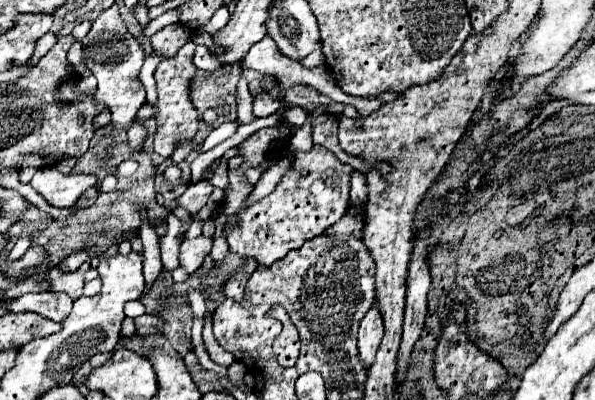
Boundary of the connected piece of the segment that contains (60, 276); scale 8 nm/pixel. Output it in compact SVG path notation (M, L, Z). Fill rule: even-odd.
M91 257L84 262L84 267L74 271L74 273L62 273L58 267L54 267L48 275L50 281L50 291L56 293L68 293L72 299L78 299L84 289L84 275L90 269L95 269L99 264L97 257Z

